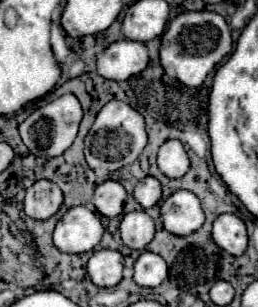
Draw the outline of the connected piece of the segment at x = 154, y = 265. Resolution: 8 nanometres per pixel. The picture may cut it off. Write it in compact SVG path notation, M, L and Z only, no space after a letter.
M142 252L134 264L134 282L138 286L160 286L168 276L168 266L162 256L154 252Z

